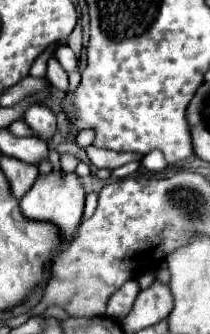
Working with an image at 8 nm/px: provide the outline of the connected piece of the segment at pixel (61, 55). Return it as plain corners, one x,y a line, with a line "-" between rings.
61,46
55,52
55,58
61,62
63,70
69,74
69,86
71,86
71,92
73,92
73,88
77,88
77,84
81,82
81,72
79,72
77,56
73,54
73,50
69,46

